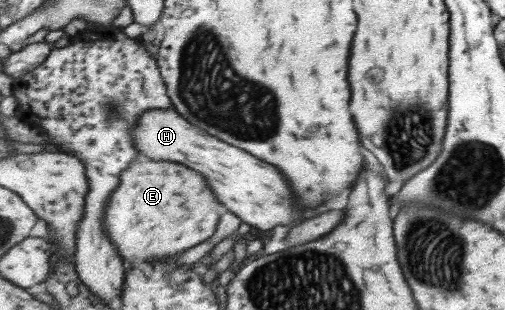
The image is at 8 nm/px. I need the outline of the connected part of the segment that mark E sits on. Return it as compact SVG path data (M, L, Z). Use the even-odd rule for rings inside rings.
M146 160L140 164L131 165L121 176L118 192L110 196L110 208L106 208L106 233L109 239L116 244L118 252L126 262L128 269L138 265L156 263L164 259L174 259L176 254L190 250L204 240L214 236L220 222L220 201L216 200L214 192L206 184L204 176L184 168L176 162L154 162Z

